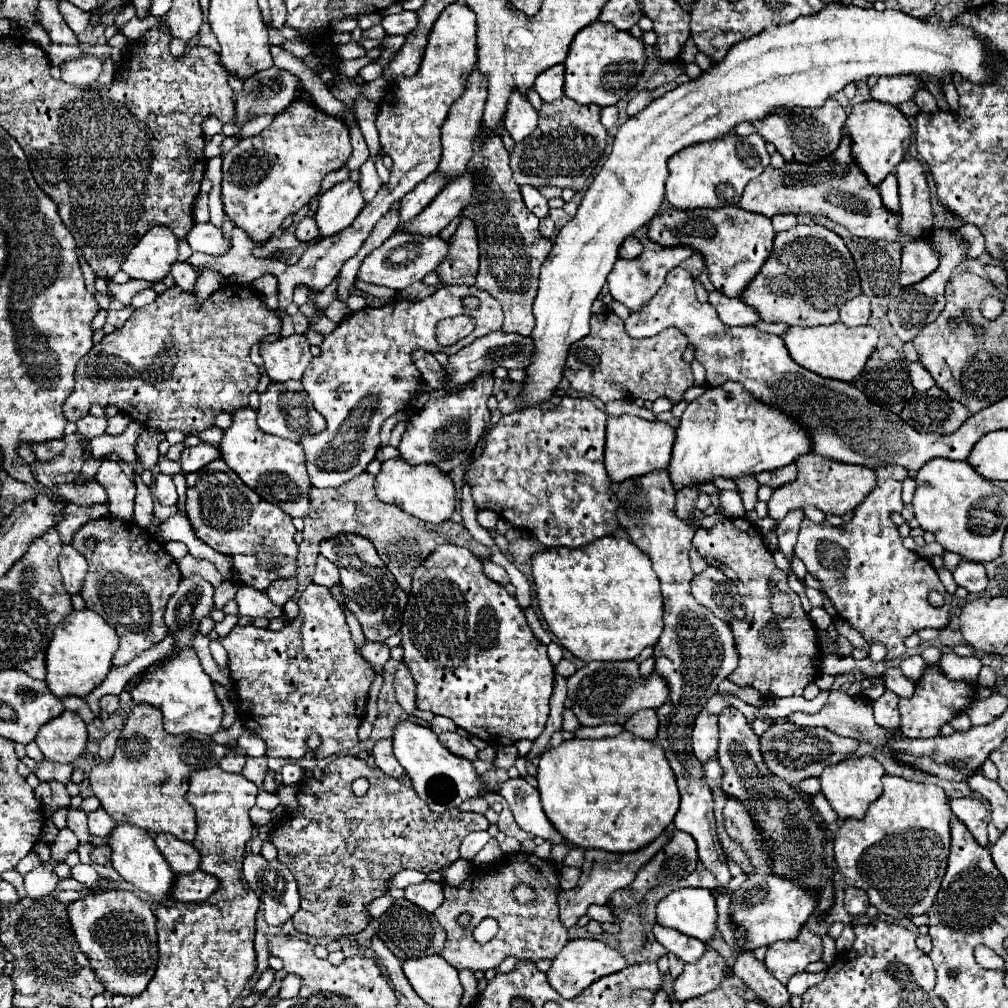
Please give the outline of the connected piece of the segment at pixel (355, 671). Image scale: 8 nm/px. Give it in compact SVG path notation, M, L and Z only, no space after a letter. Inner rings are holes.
M309 584L299 596L297 604L299 618L279 631L257 626L233 626L227 636L217 640L229 654L229 672L237 692L239 720L247 726L247 730L251 730L265 742L267 756L299 760L309 750L307 736L311 732L317 732L321 736L321 746L315 748L315 758L327 758L343 750L351 750L359 744L357 728L365 716L367 692L375 678L375 672L363 658L357 658L345 612L327 588Z

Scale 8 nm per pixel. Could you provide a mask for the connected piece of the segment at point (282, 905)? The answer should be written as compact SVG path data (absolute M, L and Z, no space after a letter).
M247 852L243 860L243 878L255 892L255 896L261 900L267 924L281 926L293 918L293 914L299 908L299 892L297 882L293 880L293 874L289 872L289 868L285 868L285 864L281 864L279 860L265 860L261 854Z

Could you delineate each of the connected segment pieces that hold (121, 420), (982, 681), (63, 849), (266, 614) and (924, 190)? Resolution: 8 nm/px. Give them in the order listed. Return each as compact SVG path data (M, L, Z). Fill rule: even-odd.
M119 412L117 416L113 416L113 418L107 418L107 432L105 434L111 434L111 436L115 436L115 434L121 434L125 428L127 428L127 424L129 424L129 416L127 414L123 414L123 412Z
M983 666L981 668L981 672L979 672L979 686L987 686L987 688L991 688L993 684L995 684L995 680L997 680L997 672L995 670L991 670L989 666Z
M69 828L59 830L57 840L55 840L55 844L51 846L51 860L49 860L45 866L47 866L49 870L53 870L55 860L65 860L65 856L67 856L69 852L73 852L73 850L77 848L77 844L79 844L79 840L77 840L77 836L73 836L73 832L71 832Z
M239 588L237 605L239 617L253 616L253 618L257 618L257 616L263 616L263 618L273 620L273 618L283 616L283 608L275 606L265 592L257 592L255 588Z
M905 156L895 170L901 198L901 232L915 236L927 236L933 232L933 212L931 212L931 194L929 182L923 164L915 158Z

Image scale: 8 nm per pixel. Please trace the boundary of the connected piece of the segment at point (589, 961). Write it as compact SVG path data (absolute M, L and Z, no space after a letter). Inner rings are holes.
M587 938L569 940L565 944L565 948L553 958L551 968L547 970L547 980L561 996L565 996L569 1000L573 996L581 994L585 988L589 988L595 980L609 976L609 974L615 974L615 972L623 970L625 966L627 966L625 958L617 950L603 944L601 940L587 940Z

